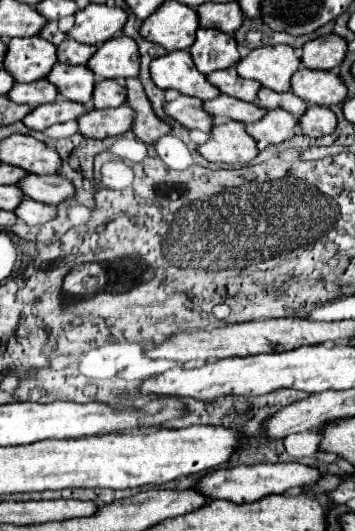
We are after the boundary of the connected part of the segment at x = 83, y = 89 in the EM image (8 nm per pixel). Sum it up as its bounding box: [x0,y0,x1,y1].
[46,63,94,103]

